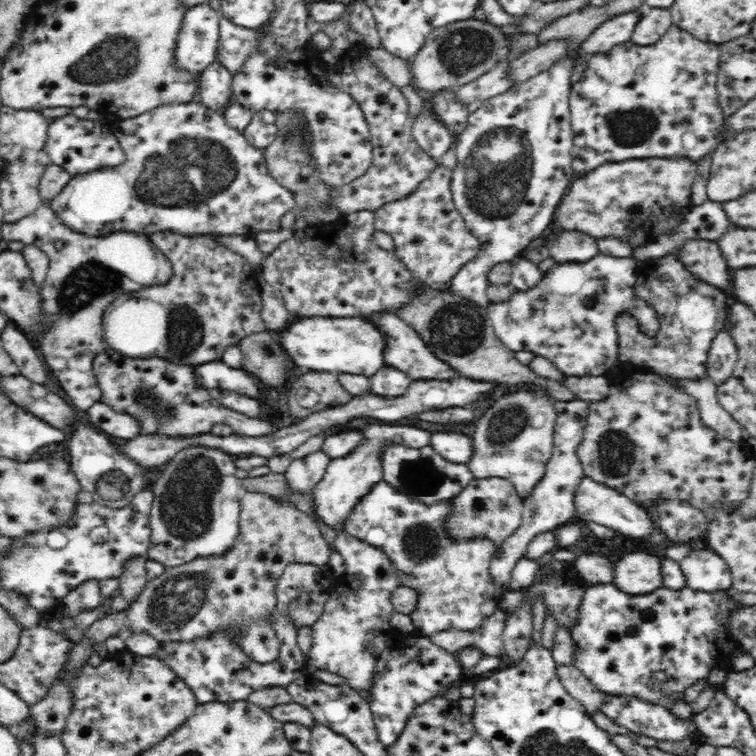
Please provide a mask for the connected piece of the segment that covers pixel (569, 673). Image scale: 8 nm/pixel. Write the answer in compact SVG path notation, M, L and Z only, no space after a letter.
M575 665L556 669L564 688L592 715L600 710L605 692L598 690Z

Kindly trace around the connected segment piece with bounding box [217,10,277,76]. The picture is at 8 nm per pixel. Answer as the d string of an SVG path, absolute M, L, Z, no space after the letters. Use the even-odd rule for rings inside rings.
M274 10L269 20L266 20L258 30L236 26L231 20L221 17L217 60L232 73L232 76L240 73L240 68L243 68L248 56L260 50L264 42L264 32L271 28L274 17L277 17L275 14Z

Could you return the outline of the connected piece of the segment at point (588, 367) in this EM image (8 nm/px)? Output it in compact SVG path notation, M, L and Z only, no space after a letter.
M599 253L592 260L580 263L557 263L544 274L540 283L528 291L516 291L505 302L492 304L488 309L488 321L493 326L496 337L510 350L527 350L550 360L566 376L608 376L612 366L618 361L618 335L616 318L628 312L642 326L650 337L656 336L660 324L656 312L634 296L640 262L633 257L605 256Z

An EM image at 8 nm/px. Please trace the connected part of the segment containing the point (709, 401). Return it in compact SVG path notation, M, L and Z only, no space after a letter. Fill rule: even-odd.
M706 377L704 380L677 379L677 384L680 384L686 393L697 400L705 425L708 425L708 427L732 442L743 442L749 438L748 431L742 428L732 418L732 415L720 406L717 387L710 379Z

